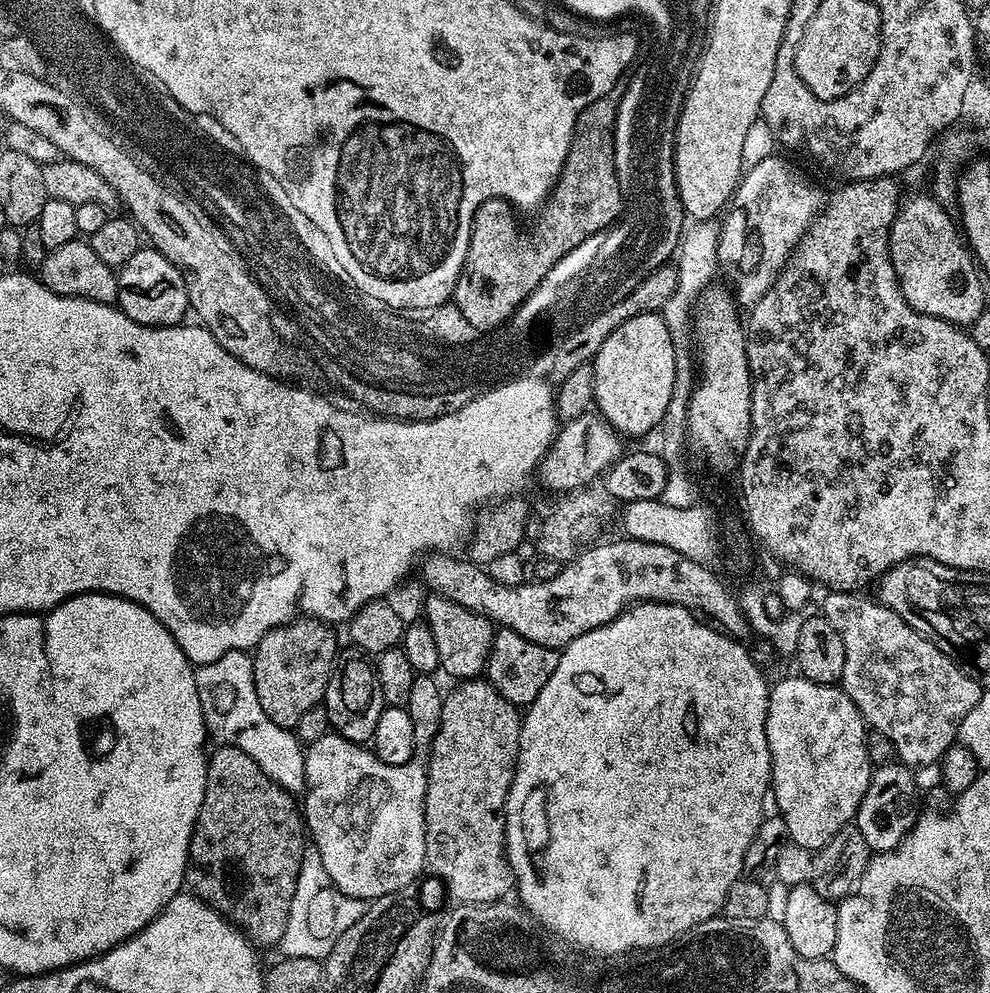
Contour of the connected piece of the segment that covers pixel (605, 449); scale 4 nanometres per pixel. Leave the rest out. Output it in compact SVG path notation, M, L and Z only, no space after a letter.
M595 411L587 412L582 418L567 421L557 431L548 452L540 460L538 477L552 492L572 494L589 487L591 480L605 475L615 460L620 459L622 437L603 416Z

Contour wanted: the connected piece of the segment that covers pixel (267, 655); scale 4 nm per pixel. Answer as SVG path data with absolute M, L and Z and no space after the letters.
M300 616L270 629L257 642L252 656L254 686L258 690L258 702L262 702L262 710L266 710L270 722L295 729L298 718L302 718L310 706L323 701L328 679L338 663L336 636L331 631L335 632L323 620Z

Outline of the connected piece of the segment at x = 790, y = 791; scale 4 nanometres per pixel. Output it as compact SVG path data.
M799 674L788 676L785 680L780 680L777 684L771 685L768 694L768 713L766 714L766 742L770 746L770 754L772 755L772 782L770 785L771 799L776 799L778 814L786 822L786 830L788 831L788 840L791 843L802 846L803 848L818 849L826 846L836 837L836 832L842 830L856 819L856 811L862 802L862 798L866 794L866 790L870 786L872 778L873 763L868 756L868 732L862 714L858 710L858 706L854 706L854 702L844 693L843 687L833 686L830 684L815 684L813 680L806 680Z

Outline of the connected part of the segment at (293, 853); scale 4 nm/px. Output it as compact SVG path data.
M220 746L217 752L207 757L208 773L206 790L202 798L202 810L192 831L192 841L188 847L188 865L184 871L187 891L200 897L205 904L220 913L224 919L239 928L261 949L279 945L284 937L286 922L290 914L290 902L298 882L300 864L306 855L306 825L298 807L298 800L278 782L264 773L262 766L242 754L242 750Z

